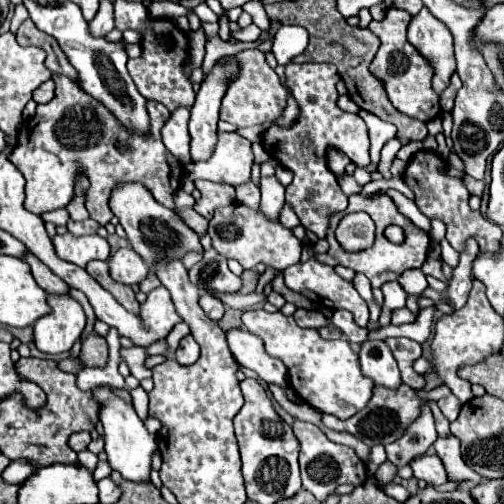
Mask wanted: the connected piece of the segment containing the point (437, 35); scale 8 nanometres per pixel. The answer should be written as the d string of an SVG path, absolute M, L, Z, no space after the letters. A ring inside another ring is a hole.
M420 10L416 16L412 16L410 24L412 26L408 26L408 42L432 62L432 88L440 96L448 86L452 72L456 70L452 52L452 32L426 10Z

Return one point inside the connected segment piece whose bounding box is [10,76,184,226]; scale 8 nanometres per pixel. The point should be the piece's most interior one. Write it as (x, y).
(72, 130)

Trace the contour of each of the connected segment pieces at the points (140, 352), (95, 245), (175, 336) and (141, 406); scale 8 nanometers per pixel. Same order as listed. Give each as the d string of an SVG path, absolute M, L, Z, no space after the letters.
M134 346L134 348L128 348L128 350L120 350L124 362L128 364L130 368L130 374L136 378L136 380L144 380L144 378L150 378L152 376L152 370L148 370L144 366L146 362L146 346Z
M64 234L64 236L54 236L54 248L56 254L66 260L72 262L76 266L86 266L90 260L108 260L110 254L110 246L108 242L94 234L94 236L74 236L74 234Z
M180 322L180 324L176 324L176 326L172 328L172 332L170 332L170 334L168 334L168 338L166 338L166 342L168 342L168 346L170 346L170 350L166 352L166 356L168 356L168 358L172 356L172 352L176 350L178 342L180 342L186 334L190 334L190 328L188 328L184 322Z
M138 386L136 389L131 390L130 394L132 396L134 409L139 418L142 420L148 418L148 393L141 386Z

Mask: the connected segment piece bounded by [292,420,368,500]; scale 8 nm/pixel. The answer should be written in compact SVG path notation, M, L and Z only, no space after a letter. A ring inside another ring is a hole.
M294 420L292 428L294 428L294 434L302 446L302 450L300 450L300 474L302 474L304 490L312 492L318 500L326 500L330 494L334 494L334 488L340 484L360 486L366 482L366 478L368 478L366 464L356 456L356 452L352 448L330 442L326 438L326 434L310 422Z

